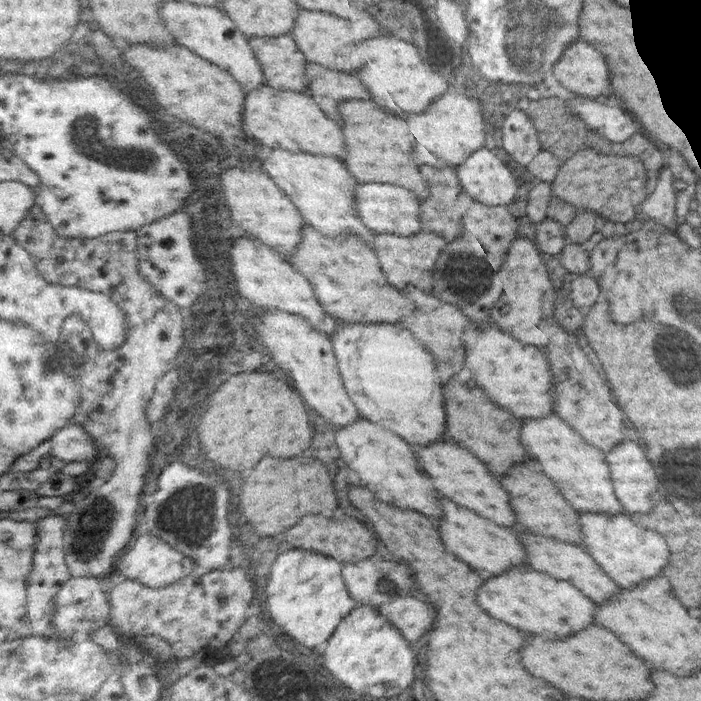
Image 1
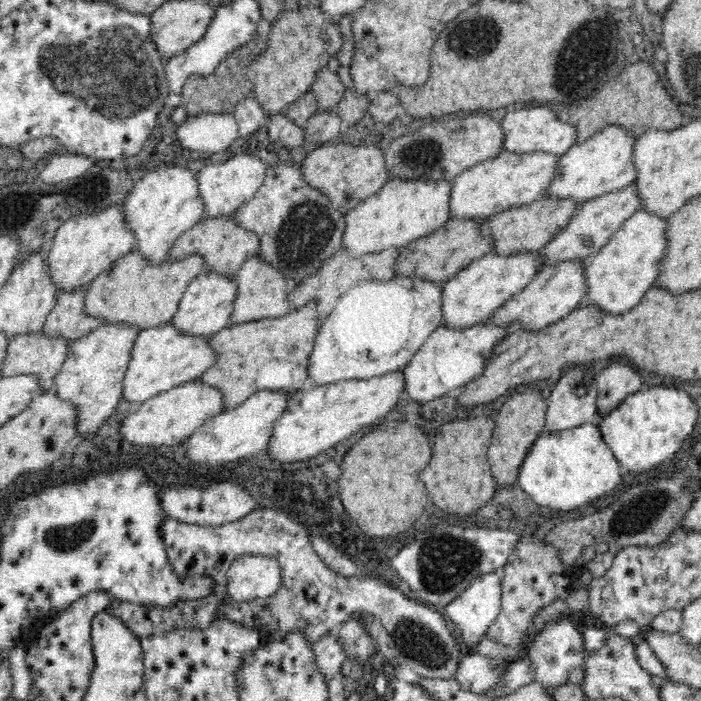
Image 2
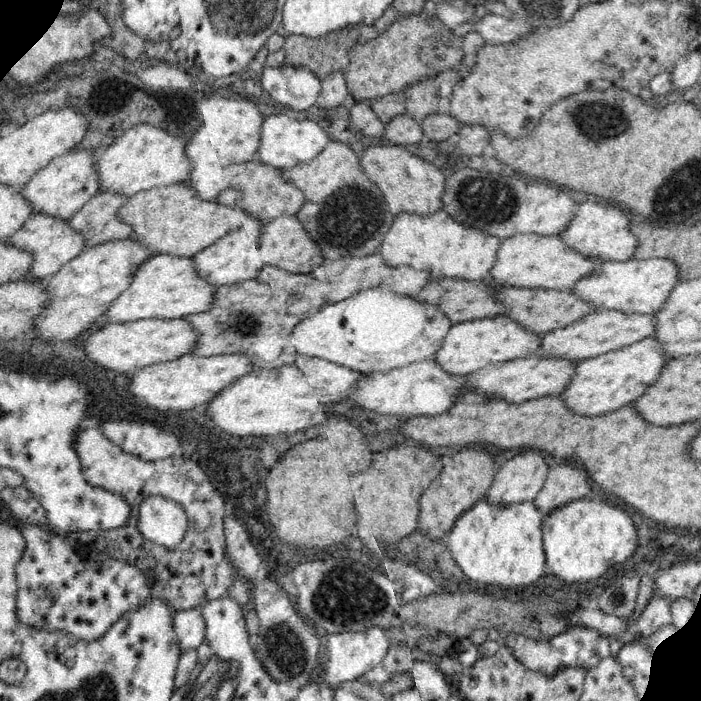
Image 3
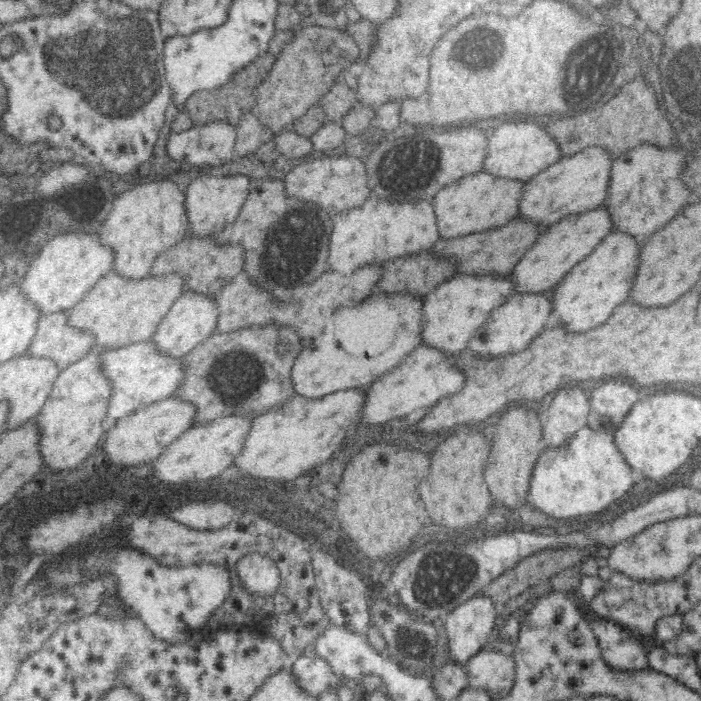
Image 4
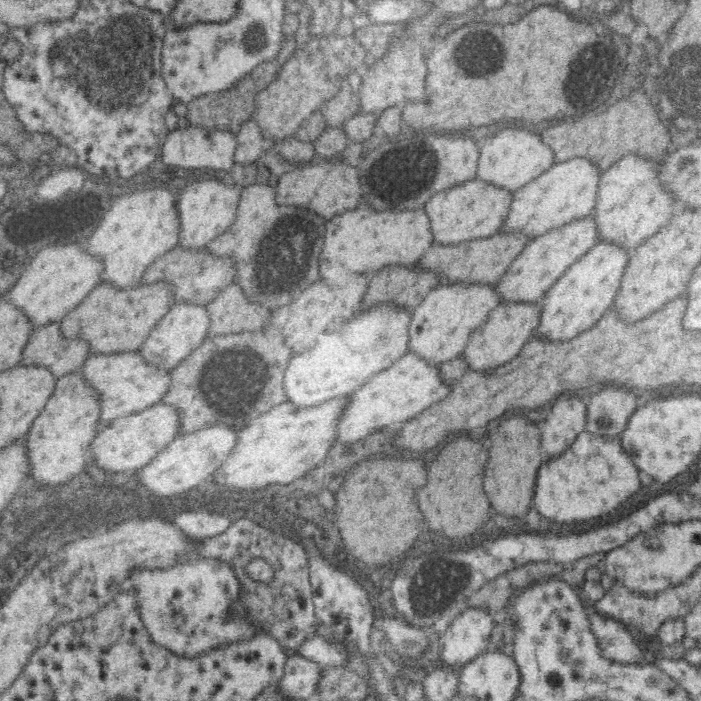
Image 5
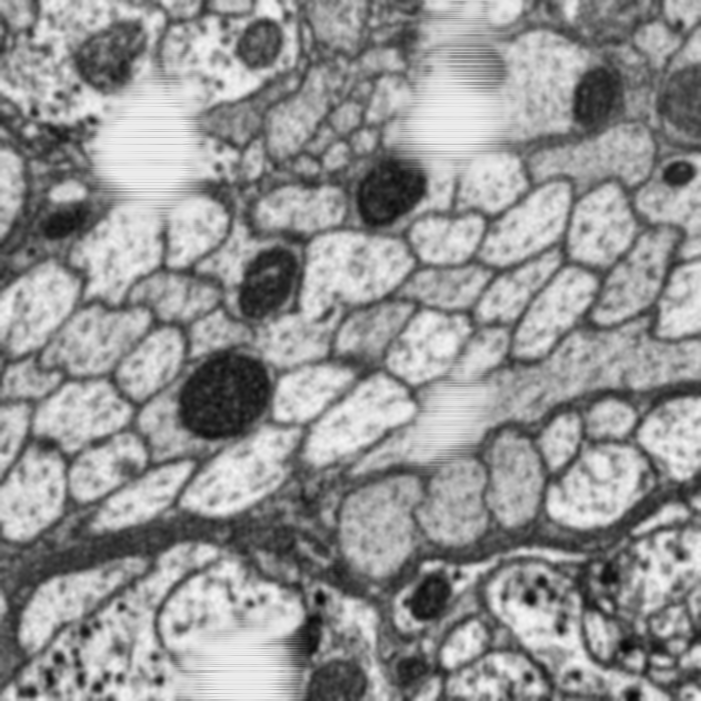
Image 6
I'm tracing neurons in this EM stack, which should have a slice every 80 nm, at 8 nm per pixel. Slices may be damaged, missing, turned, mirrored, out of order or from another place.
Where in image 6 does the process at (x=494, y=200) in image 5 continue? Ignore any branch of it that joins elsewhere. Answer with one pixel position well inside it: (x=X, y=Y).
(x=449, y=238)

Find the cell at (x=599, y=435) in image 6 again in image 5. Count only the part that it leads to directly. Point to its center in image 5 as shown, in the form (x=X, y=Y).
(x=609, y=411)

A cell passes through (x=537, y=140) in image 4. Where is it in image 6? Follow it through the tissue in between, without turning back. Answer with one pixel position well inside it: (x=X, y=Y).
(x=494, y=180)

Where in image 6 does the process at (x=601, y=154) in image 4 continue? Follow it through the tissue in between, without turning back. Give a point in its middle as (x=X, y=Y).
(x=542, y=219)

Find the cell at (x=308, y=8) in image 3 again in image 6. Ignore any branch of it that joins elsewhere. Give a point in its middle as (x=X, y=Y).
(x=212, y=60)

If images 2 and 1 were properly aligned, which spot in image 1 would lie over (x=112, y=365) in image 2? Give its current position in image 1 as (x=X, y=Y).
(x=282, y=133)

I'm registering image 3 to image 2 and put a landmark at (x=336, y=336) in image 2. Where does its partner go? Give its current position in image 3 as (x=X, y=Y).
(x=347, y=317)

